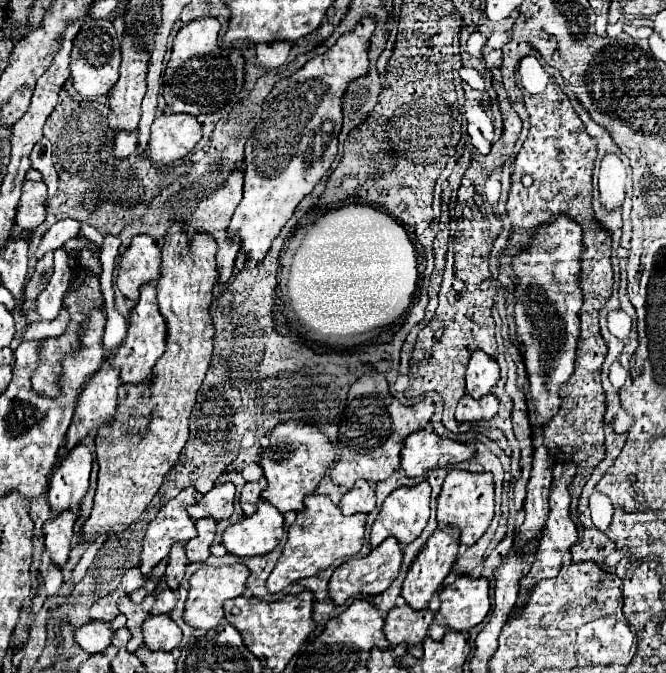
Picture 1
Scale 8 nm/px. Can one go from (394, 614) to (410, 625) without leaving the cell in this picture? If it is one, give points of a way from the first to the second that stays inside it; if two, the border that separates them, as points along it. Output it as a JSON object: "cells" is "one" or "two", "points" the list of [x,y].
{"cells":"one","points":[[404,612]]}

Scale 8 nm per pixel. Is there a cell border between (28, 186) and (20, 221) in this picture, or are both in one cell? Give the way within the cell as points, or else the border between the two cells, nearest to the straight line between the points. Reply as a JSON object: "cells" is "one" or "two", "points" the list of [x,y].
{"cells":"one","points":[[26,204]]}

